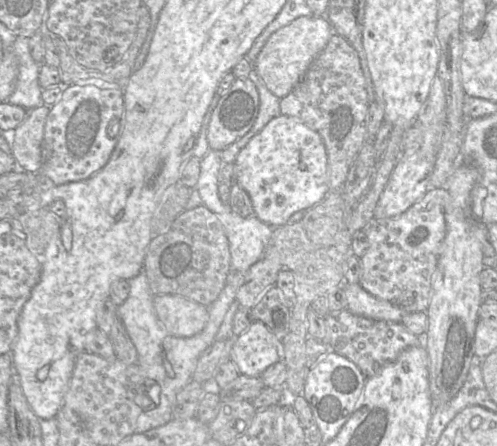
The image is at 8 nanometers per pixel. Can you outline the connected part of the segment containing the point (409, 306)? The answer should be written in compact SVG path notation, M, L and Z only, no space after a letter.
M432 188L401 215L372 219L365 229L368 249L360 259L359 283L363 289L408 313L426 312L432 276L446 235L445 208L450 203L451 196L446 188Z

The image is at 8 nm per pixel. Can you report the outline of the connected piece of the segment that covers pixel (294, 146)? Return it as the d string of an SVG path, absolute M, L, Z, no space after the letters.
M279 115L272 120L270 120L267 125L256 134L247 145L239 152L236 161L236 175L237 175L237 183L248 193L250 199L252 201L252 205L254 208L255 215L266 224L271 227L279 227L287 224L289 218L299 210L308 210L311 207L320 203L330 192L328 185L328 168L327 168L327 152L323 142L322 137L315 130L308 127L301 120L287 116L287 115Z

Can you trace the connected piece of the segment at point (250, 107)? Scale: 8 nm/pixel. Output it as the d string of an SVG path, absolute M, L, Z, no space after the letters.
M236 78L221 96L209 127L208 143L221 152L244 136L257 120L260 108L259 93L251 78Z

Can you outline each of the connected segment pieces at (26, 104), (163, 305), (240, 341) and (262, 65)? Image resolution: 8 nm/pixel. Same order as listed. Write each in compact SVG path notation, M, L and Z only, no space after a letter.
M17 36L11 50L17 59L18 78L15 90L6 101L26 110L41 106L43 89L39 84L40 64L31 56L29 38Z
M155 295L154 310L166 331L175 337L191 337L206 326L208 307L179 295Z
M253 322L241 335L235 337L230 360L236 365L240 374L258 377L272 364L282 359L281 343L262 322Z
M325 16L298 17L268 38L256 59L254 71L274 95L283 98L300 83L334 33Z

